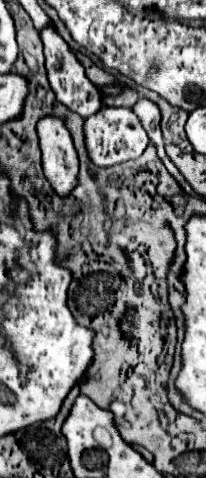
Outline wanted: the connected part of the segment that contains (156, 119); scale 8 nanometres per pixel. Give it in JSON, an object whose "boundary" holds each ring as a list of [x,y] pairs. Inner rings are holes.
{"boundary":[[[138,98],[138,102],[134,104],[134,112],[138,114],[144,130],[148,132],[150,142],[156,146],[158,158],[162,160],[162,164],[168,168],[168,172],[174,176],[174,180],[178,184],[184,184],[186,180],[182,178],[182,174],[178,172],[178,168],[170,162],[170,158],[164,152],[164,138],[162,138],[162,132],[160,132],[160,108],[152,100],[148,100],[148,98]]]}

